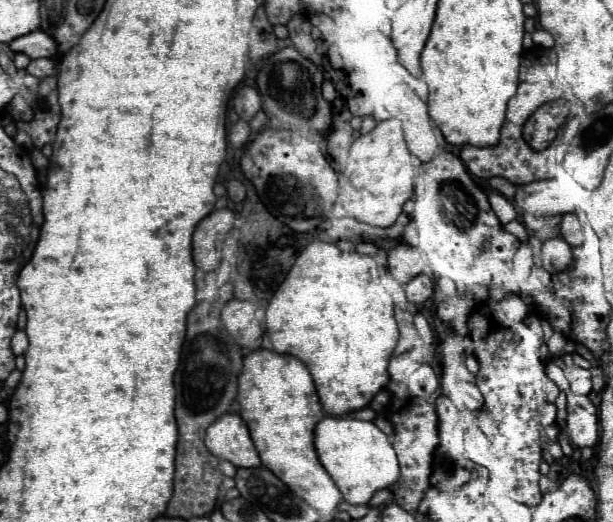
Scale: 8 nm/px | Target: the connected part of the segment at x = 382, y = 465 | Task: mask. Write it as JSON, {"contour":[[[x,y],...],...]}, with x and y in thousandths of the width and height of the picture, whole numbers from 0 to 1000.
{"contour":[[[529,795],[512,818],[512,864],[564,964],[597,964],[613,937],[626,937],[653,914],[653,895],[633,837],[604,807],[568,795]]]}

